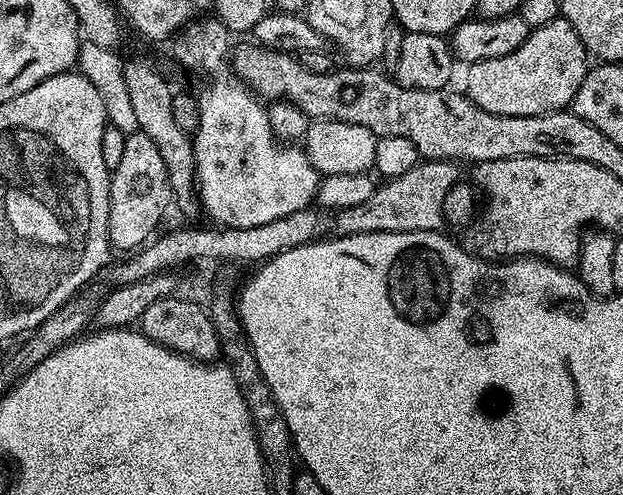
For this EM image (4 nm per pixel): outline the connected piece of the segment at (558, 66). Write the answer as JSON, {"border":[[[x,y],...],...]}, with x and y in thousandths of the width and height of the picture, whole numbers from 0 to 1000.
{"border":[[[897,32],[852,61],[838,95],[819,111],[756,125],[750,133],[748,192],[762,212],[774,216],[774,224],[787,224],[793,232],[843,236],[896,228],[917,214],[945,137],[947,109],[934,79],[928,79],[928,63],[915,55],[907,34]]]}

